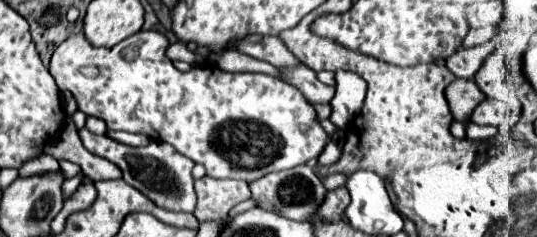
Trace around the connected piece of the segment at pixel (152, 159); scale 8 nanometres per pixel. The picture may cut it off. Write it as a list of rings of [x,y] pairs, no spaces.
[[[79,129],[79,139],[89,153],[113,161],[121,169],[123,181],[129,183],[131,187],[139,189],[143,195],[147,195],[159,207],[165,207],[171,211],[193,213],[195,189],[193,189],[191,169],[195,163],[189,157],[181,155],[175,147],[171,147],[167,143],[155,143],[155,141],[151,141],[147,147],[129,147],[129,145],[113,141],[111,137],[93,135],[87,129]]]

